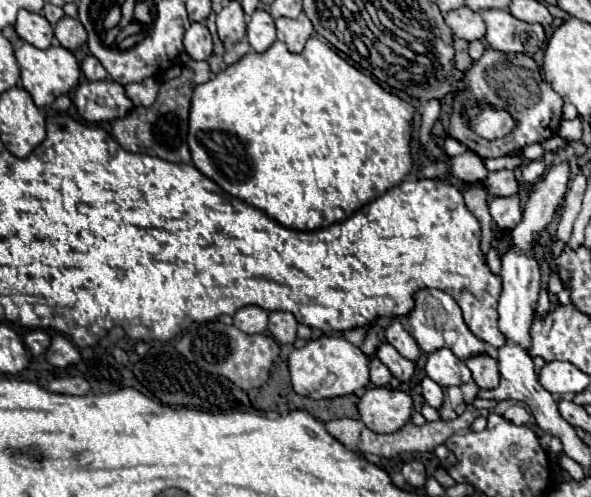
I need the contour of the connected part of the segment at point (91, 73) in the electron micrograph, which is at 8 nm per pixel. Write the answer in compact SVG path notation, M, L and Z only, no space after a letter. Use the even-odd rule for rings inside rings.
M86 56L86 58L82 60L82 72L84 72L84 76L86 76L88 80L106 80L106 78L108 78L104 66L102 66L102 64L98 62L98 58L94 58L94 56Z

